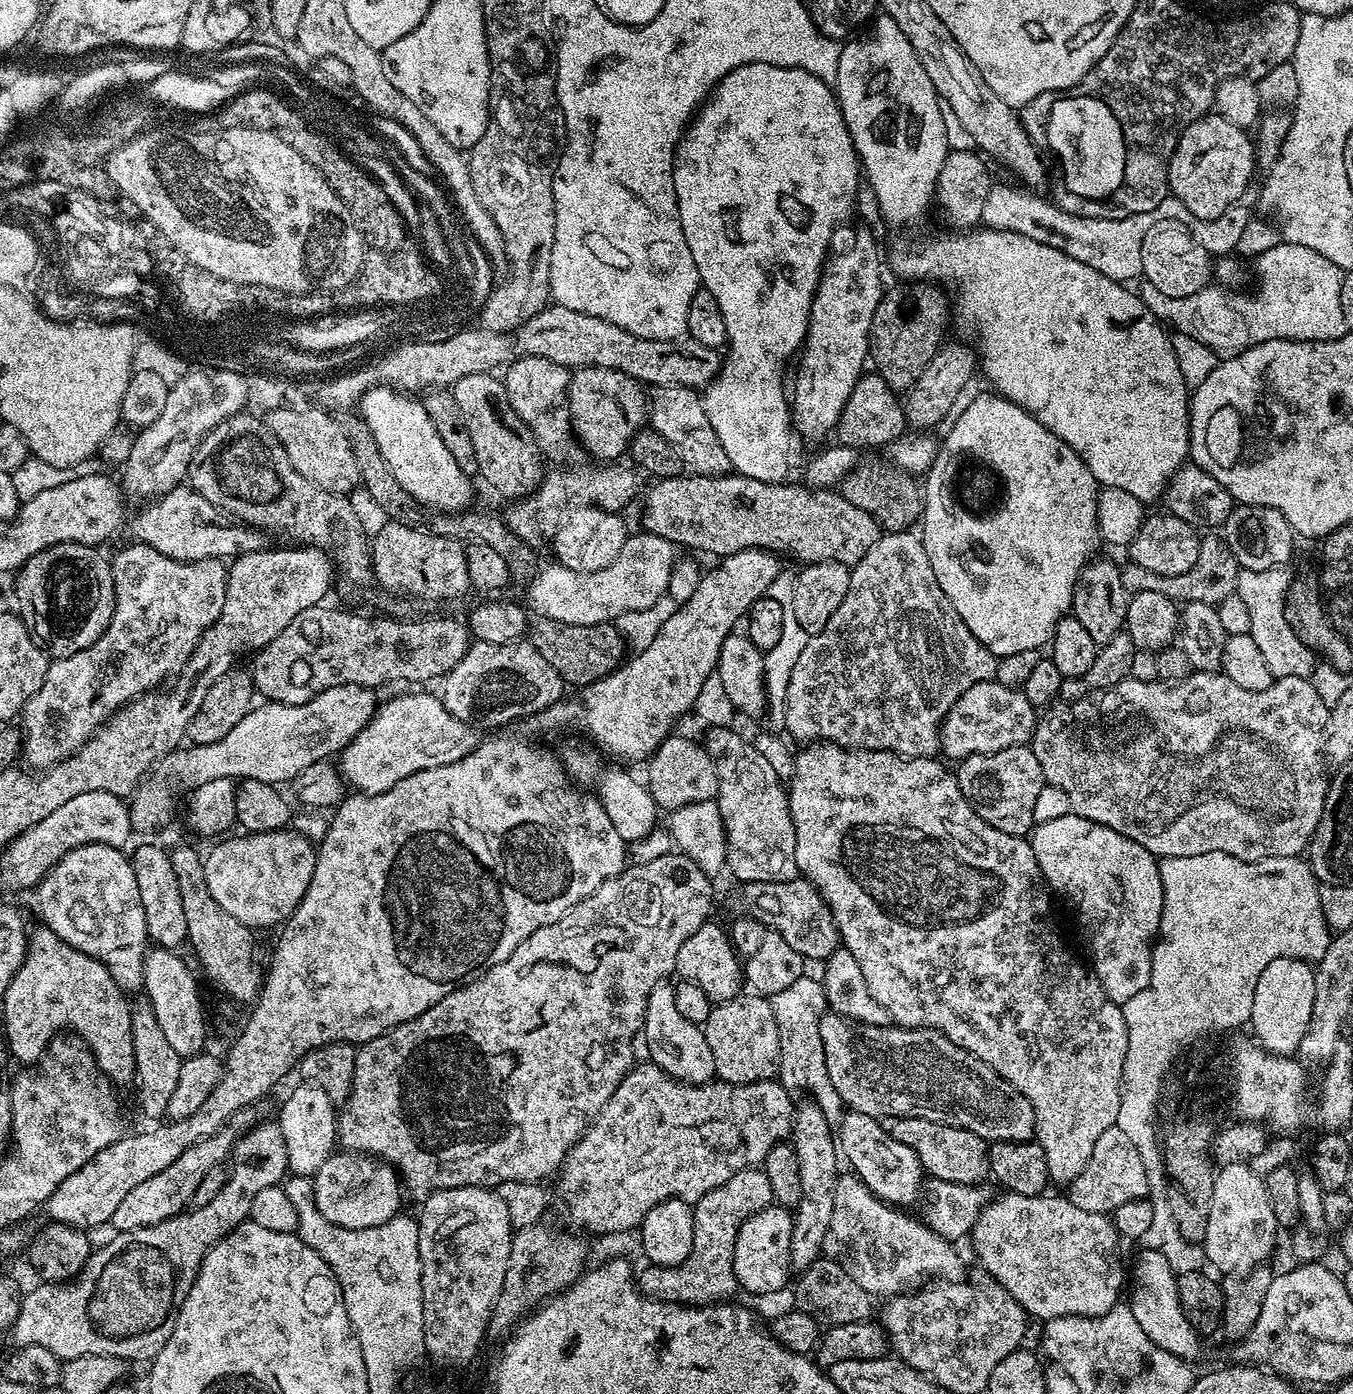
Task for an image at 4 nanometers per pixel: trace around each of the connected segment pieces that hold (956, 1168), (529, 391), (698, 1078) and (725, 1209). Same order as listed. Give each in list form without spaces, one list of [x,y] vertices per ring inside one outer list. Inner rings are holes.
[[[885,1116],[882,1123],[886,1134],[890,1134],[894,1142],[902,1142],[902,1146],[910,1146],[910,1150],[914,1150],[923,1171],[932,1180],[945,1180],[959,1184],[984,1184],[989,1179],[989,1141],[983,1140],[969,1128],[946,1126],[938,1122],[930,1122],[926,1118],[909,1116]]]
[[[522,356],[507,365],[506,374],[502,379],[504,388],[508,391],[507,402],[522,418],[525,426],[532,431],[536,443],[543,455],[553,460],[556,466],[576,466],[585,459],[586,453],[578,443],[572,431],[572,418],[568,415],[568,381],[569,369],[562,367],[558,362],[550,362],[550,358],[538,358],[537,356]]]
[[[665,982],[650,990],[642,1031],[649,1046],[649,1061],[657,1064],[666,1074],[683,1084],[706,1084],[716,1076],[714,1054],[710,1054],[710,1042],[706,1042],[703,1027],[682,1018],[678,1006],[674,1006],[674,987],[671,983]]]
[[[763,1167],[743,1168],[734,1174],[734,1178],[726,1178],[722,1186],[714,1186],[702,1198],[698,1198],[692,1204],[694,1214],[694,1246],[686,1258],[678,1266],[666,1266],[658,1268],[655,1266],[644,1266],[638,1272],[638,1287],[645,1296],[652,1300],[661,1300],[667,1304],[690,1304],[693,1306],[703,1306],[727,1301],[738,1292],[736,1275],[734,1274],[734,1242],[738,1238],[738,1230],[746,1218],[750,1218],[758,1210],[773,1207],[774,1201],[770,1190],[770,1181],[766,1178]]]

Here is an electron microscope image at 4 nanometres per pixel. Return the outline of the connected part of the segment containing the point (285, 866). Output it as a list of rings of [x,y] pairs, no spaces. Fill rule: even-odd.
[[[279,828],[277,831],[264,831],[239,834],[234,838],[225,837],[208,854],[203,857],[203,874],[206,878],[207,890],[211,897],[228,914],[248,928],[270,928],[277,924],[283,925],[294,910],[299,906],[306,890],[309,888],[310,879],[313,878],[314,866],[318,855],[314,844],[294,828]]]

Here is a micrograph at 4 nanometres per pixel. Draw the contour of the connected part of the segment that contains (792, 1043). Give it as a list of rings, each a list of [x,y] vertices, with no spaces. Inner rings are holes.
[[[810,974],[800,976],[789,989],[768,998],[774,1022],[778,1027],[780,1064],[778,1079],[790,1092],[806,1090],[811,1095],[809,1096],[811,1101],[834,1122],[839,1119],[843,1104],[827,1073],[825,1051],[822,1050],[820,1017],[826,1004],[824,987],[817,977],[814,979],[810,976]]]

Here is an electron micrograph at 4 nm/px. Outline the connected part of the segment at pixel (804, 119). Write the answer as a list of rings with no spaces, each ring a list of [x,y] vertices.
[[[766,62],[738,66],[721,78],[708,99],[700,105],[694,119],[684,129],[684,135],[676,145],[676,154],[672,158],[672,177],[682,234],[686,234],[686,246],[690,246],[690,254],[694,258],[701,285],[707,292],[714,294],[714,299],[718,301],[718,310],[722,310],[722,322],[726,322],[728,342],[723,363],[728,372],[732,372],[732,380],[740,380],[740,384],[768,384],[768,380],[772,380],[772,372],[776,372],[776,368],[786,368],[788,359],[792,355],[793,359],[803,345],[812,299],[825,259],[830,252],[828,239],[831,238],[836,224],[842,223],[848,215],[853,215],[856,191],[862,181],[860,158],[850,138],[850,130],[844,121],[833,85],[822,82],[822,78],[814,78],[814,74],[801,68],[774,66]]]

